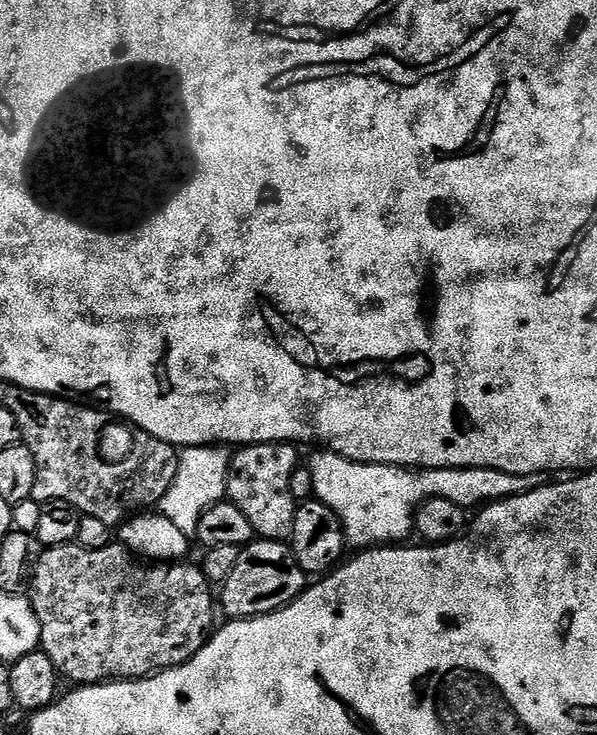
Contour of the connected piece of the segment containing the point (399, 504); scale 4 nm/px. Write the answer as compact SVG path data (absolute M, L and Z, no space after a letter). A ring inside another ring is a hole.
M316 450L310 467L314 474L315 499L338 514L344 527L344 539L356 550L407 541L404 539L411 537L416 527L416 511L431 497L441 496L472 510L494 500L507 500L509 496L528 492L542 483L540 476L515 476L493 468L413 470L396 468L393 464L359 464L327 450Z

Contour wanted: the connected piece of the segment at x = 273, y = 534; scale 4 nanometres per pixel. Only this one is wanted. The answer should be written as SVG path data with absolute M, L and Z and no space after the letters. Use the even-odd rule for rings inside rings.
M249 444L240 446L232 452L232 465L228 468L227 499L250 521L253 533L266 540L287 541L292 535L294 514L298 502L290 490L290 478L294 478L302 460L296 453L297 445Z

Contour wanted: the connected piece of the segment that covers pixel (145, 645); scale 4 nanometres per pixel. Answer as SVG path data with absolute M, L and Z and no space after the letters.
M75 542L63 544L57 548L44 548L40 557L36 560L36 568L32 571L30 581L30 599L34 606L34 614L38 614L40 623L40 648L54 662L56 671L65 681L73 680L76 686L90 684L107 684L117 680L147 680L158 672L165 672L171 668L182 666L202 646L208 643L214 629L217 627L216 612L218 616L218 600L212 597L214 585L206 578L203 567L199 563L189 562L145 562L141 557L132 553L119 542L113 542L102 546L102 550L86 550L82 545Z

